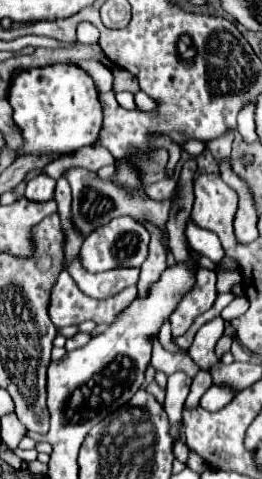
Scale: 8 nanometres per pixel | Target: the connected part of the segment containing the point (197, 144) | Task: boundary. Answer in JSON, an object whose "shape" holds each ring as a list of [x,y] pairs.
{"shape":[[[191,137],[191,139],[187,139],[187,141],[183,143],[183,151],[185,151],[185,153],[189,153],[191,157],[197,157],[203,149],[205,149],[205,143],[203,143],[203,141],[199,141],[199,139],[193,139],[193,137]]]}

